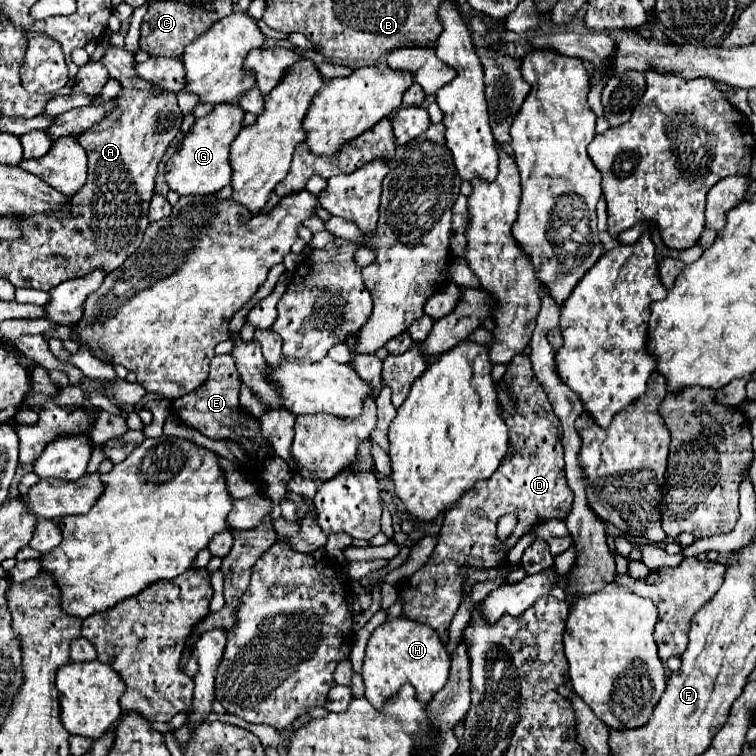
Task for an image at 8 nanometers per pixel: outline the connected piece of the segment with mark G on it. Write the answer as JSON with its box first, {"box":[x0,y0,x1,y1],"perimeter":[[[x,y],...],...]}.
{"box":[166,104,246,196],"perimeter":[[[216,104],[208,116],[198,118],[194,122],[176,156],[170,160],[170,166],[166,166],[168,168],[166,182],[174,192],[178,192],[180,196],[214,194],[222,190],[226,184],[230,184],[232,180],[232,166],[228,164],[230,144],[242,128],[244,114],[246,112],[240,108],[240,104]]]}

